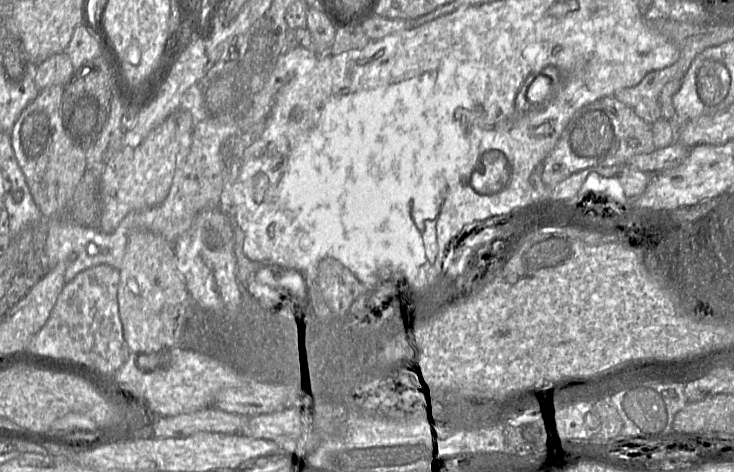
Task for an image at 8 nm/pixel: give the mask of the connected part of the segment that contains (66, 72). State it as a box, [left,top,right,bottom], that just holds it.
[35,52,75,92]

